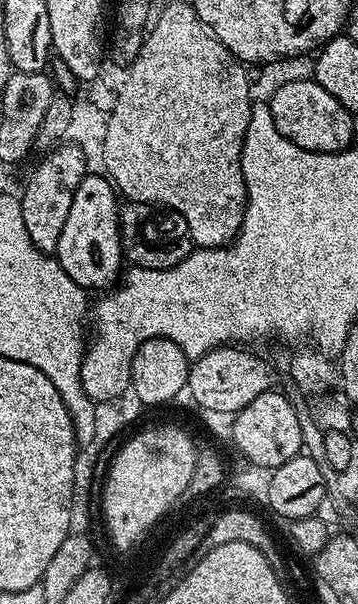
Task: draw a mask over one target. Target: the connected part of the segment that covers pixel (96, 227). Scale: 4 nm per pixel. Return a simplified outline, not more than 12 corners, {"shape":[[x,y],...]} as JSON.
{"shape":[[85,173],[54,257],[88,292],[122,274],[118,194]]}

